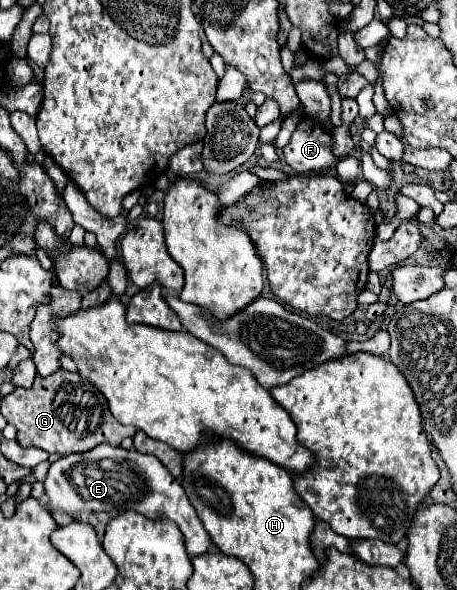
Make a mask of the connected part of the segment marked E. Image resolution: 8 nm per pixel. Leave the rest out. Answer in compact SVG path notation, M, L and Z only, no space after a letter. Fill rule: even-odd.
M99 444L89 452L77 452L55 460L45 478L45 494L49 508L65 514L93 514L93 512L125 512L135 510L149 520L171 520L185 536L189 558L209 550L211 538L195 514L183 486L169 476L159 458L139 454L137 450L115 448Z

